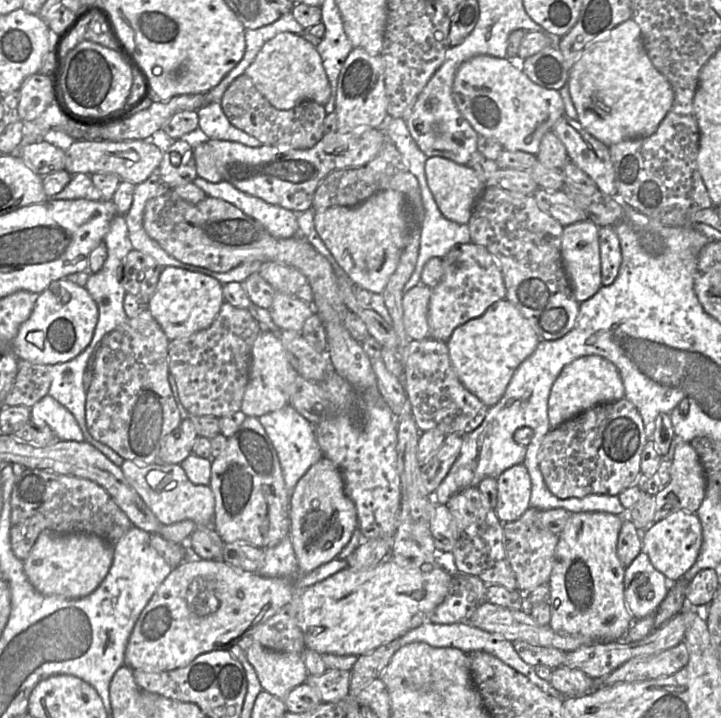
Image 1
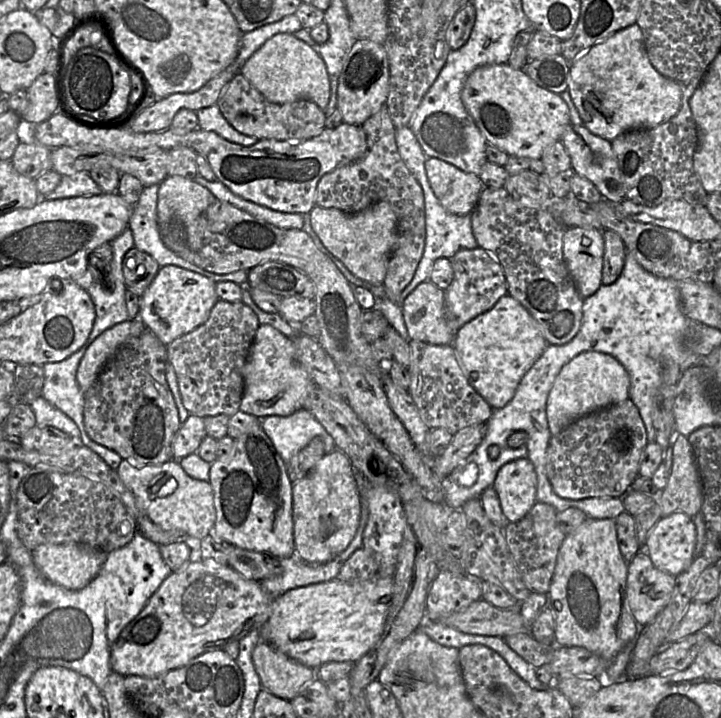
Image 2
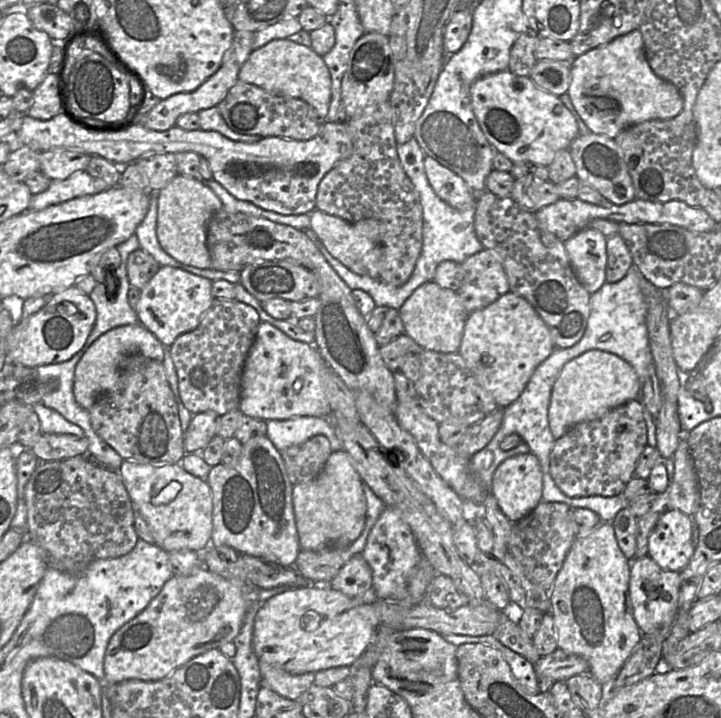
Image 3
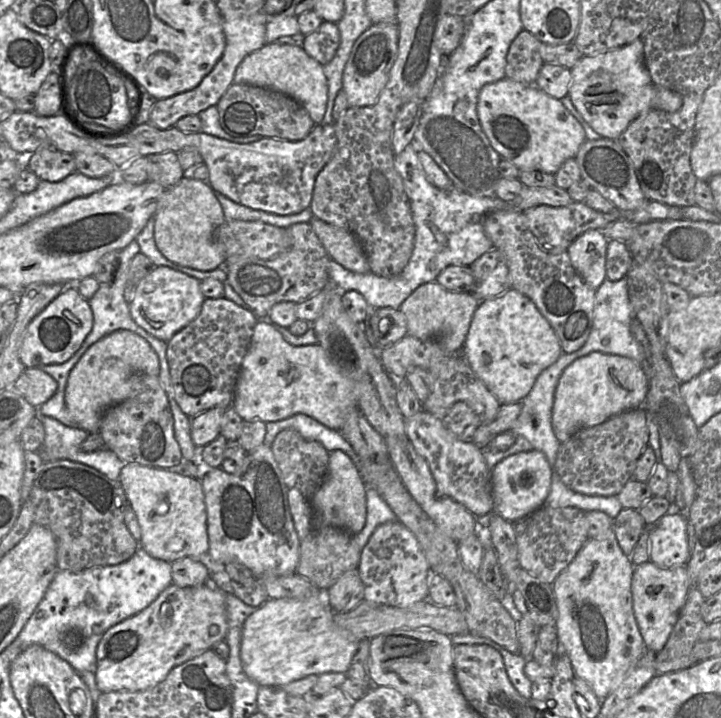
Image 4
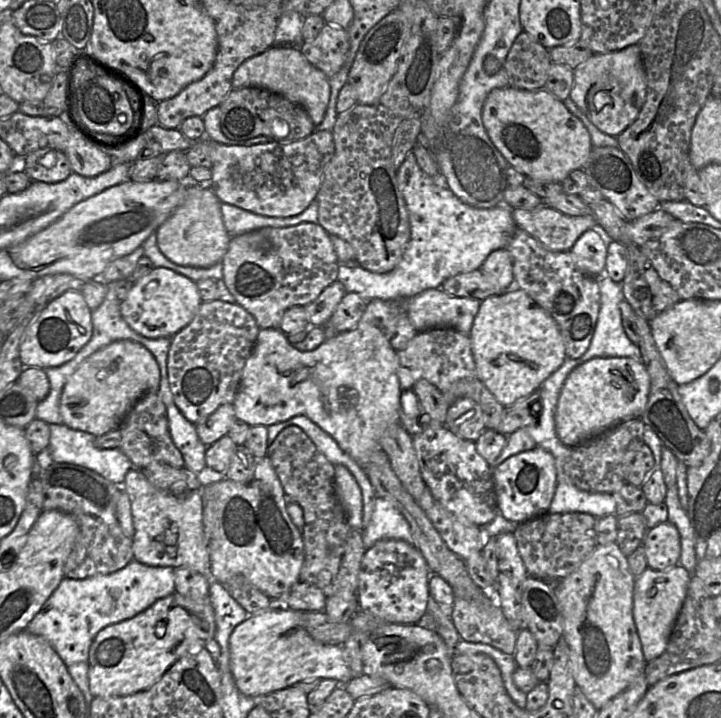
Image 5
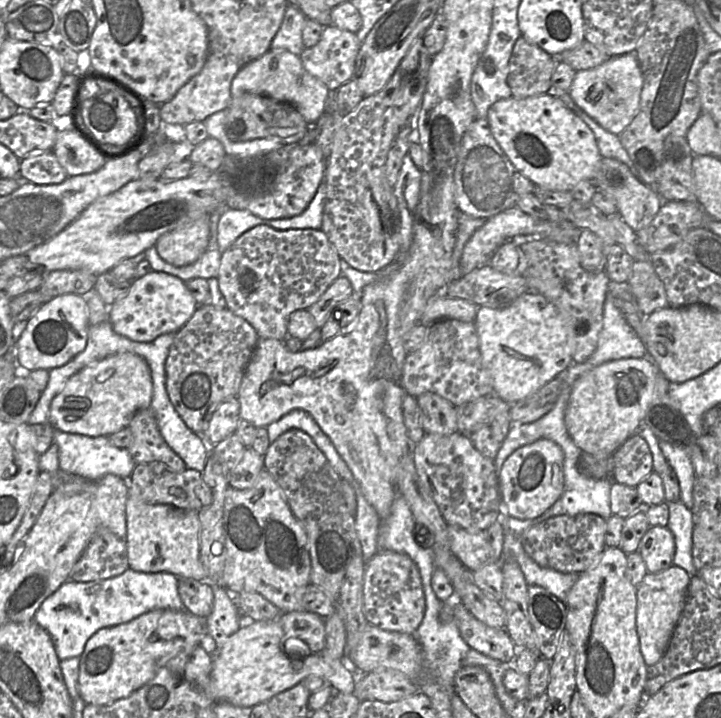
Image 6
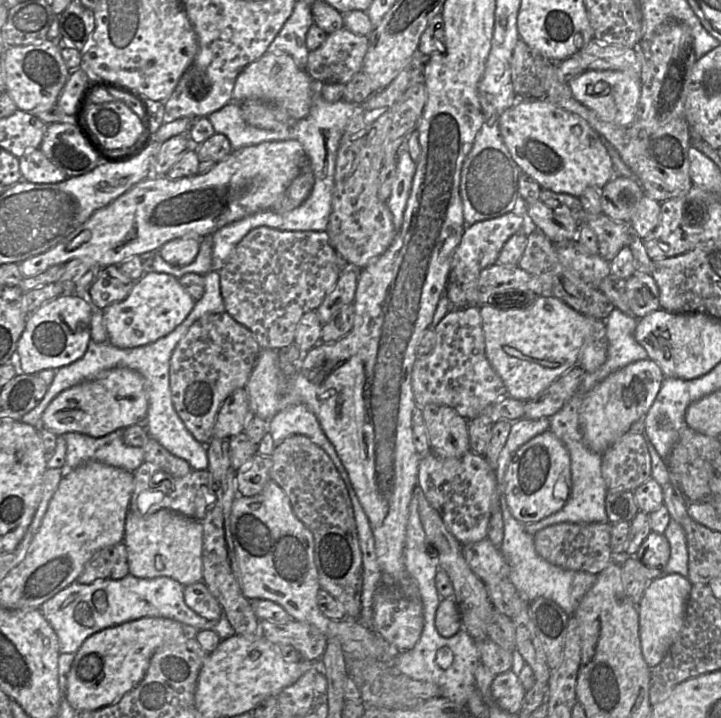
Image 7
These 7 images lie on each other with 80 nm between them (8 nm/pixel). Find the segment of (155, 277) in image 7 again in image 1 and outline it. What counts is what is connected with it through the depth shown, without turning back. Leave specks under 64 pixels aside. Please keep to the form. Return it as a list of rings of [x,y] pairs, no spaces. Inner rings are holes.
[[[174,266],[163,267],[156,290],[146,308],[169,339],[180,338],[208,328],[224,303],[223,284],[202,273]]]

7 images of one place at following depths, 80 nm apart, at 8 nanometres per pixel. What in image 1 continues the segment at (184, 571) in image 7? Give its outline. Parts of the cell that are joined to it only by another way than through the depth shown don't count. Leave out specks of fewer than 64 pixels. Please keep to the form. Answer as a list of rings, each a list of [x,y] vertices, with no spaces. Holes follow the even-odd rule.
[[[124,460],[120,468],[126,480],[162,525],[191,520],[196,524],[196,528],[213,527],[215,499],[210,486],[193,484],[179,464],[136,464],[131,460]]]

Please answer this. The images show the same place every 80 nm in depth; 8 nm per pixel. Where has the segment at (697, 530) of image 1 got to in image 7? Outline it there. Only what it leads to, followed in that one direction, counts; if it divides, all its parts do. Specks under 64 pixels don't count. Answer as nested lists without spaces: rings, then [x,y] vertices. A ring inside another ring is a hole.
[[[651,531],[634,556],[644,567],[646,578],[651,581],[664,574],[670,553],[665,535]]]

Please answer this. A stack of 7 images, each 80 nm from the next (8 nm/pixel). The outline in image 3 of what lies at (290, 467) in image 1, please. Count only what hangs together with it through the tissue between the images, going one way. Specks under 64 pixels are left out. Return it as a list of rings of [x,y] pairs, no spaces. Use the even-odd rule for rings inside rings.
[[[296,416],[286,420],[267,420],[266,424],[266,436],[279,452],[316,435],[325,436],[332,451],[343,449],[338,432],[329,418]]]

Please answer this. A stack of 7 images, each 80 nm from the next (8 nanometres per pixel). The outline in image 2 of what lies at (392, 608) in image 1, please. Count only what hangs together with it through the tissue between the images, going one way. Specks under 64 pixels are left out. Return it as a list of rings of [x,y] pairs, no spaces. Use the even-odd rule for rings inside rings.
[[[381,577],[355,582],[335,578],[291,589],[274,597],[270,616],[259,629],[261,640],[312,669],[332,661],[355,663],[381,638],[393,590],[394,579]]]

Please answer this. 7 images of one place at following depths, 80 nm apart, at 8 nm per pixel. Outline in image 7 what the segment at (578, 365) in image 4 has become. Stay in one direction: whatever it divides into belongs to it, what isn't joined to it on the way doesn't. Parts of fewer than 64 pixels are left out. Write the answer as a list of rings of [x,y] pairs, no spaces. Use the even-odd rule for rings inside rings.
[[[647,358],[633,362],[609,374],[584,397],[579,409],[583,440],[594,452],[603,454],[631,425],[646,413],[655,401],[665,379],[656,362]]]

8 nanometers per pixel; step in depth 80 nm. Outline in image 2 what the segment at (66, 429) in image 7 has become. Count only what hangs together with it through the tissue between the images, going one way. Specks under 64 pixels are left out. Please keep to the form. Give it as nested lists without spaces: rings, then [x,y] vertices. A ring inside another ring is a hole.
[[[129,319],[105,330],[89,345],[83,355],[76,374],[76,380],[82,393],[97,379],[106,362],[117,348],[127,339],[137,337],[146,329],[140,319]]]

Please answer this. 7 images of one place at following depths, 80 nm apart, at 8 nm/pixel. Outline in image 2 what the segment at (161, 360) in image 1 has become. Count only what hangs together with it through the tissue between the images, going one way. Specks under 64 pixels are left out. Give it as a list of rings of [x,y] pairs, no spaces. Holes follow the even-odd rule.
[[[146,328],[139,336],[127,339],[117,348],[84,394],[84,425],[89,437],[133,465],[163,464],[173,459],[172,442],[181,422],[166,381],[166,363],[167,346]]]

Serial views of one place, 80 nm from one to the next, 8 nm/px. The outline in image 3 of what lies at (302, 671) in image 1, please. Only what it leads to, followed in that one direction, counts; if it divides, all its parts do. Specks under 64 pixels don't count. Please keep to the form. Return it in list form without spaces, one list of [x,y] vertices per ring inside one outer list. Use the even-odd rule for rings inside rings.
[[[259,661],[259,669],[264,685],[292,700],[297,700],[315,681],[313,672],[292,674],[264,661]]]

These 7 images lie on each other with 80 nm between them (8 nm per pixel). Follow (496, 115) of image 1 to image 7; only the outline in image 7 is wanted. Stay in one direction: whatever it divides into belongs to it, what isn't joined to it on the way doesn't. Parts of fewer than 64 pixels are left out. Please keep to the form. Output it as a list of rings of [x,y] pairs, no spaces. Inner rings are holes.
[[[518,99],[500,118],[500,132],[513,160],[521,170],[539,183],[542,189],[579,197],[586,188],[602,189],[614,176],[611,157],[601,135],[579,115],[548,99]]]

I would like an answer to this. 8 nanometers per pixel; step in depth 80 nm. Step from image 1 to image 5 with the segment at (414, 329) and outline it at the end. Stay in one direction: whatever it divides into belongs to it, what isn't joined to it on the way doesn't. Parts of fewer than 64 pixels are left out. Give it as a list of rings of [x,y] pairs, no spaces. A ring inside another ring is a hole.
[[[433,288],[407,299],[406,314],[417,332],[453,328],[469,335],[480,302],[450,295],[441,288]]]

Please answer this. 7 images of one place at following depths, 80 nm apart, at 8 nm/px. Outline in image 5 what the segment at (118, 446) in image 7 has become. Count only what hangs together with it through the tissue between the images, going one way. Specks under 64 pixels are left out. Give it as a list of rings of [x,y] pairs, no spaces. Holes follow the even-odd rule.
[[[50,424],[50,442],[48,450],[53,462],[69,463],[88,468],[106,480],[121,487],[127,472],[134,468],[128,457],[119,448],[103,449],[95,445],[94,435],[74,430],[64,424]]]

